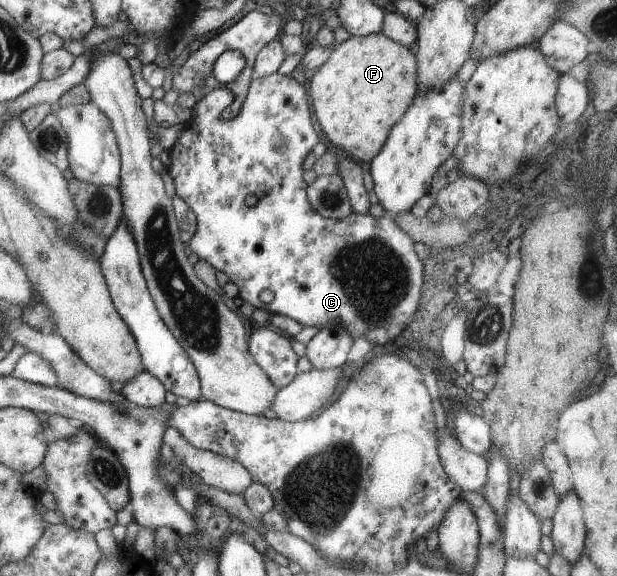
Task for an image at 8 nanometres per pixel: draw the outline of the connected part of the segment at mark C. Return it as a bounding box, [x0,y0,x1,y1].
[167,73,423,346]

